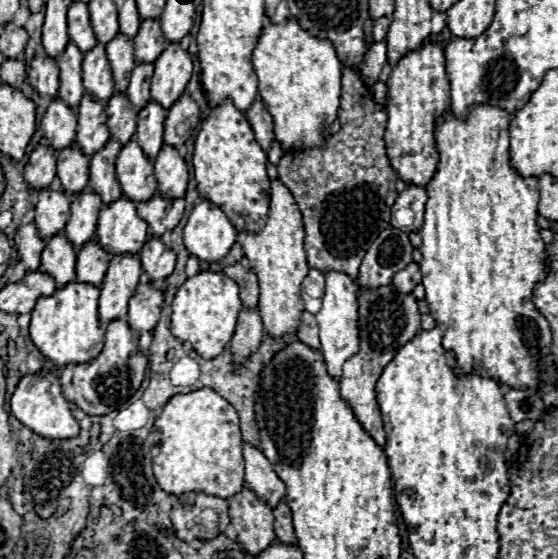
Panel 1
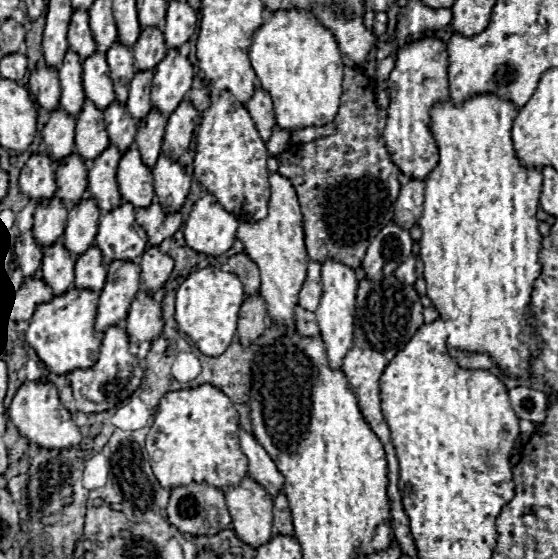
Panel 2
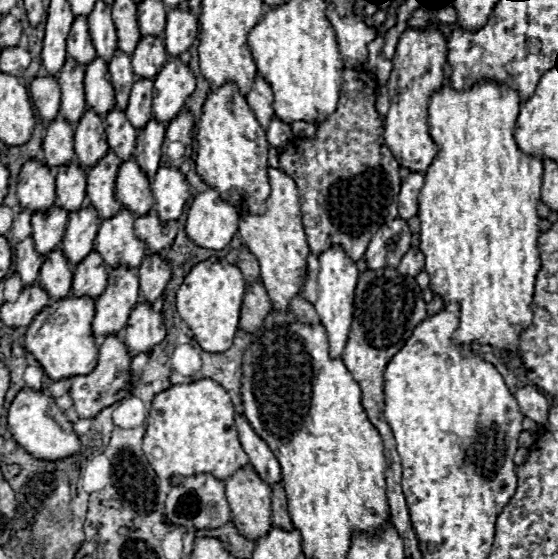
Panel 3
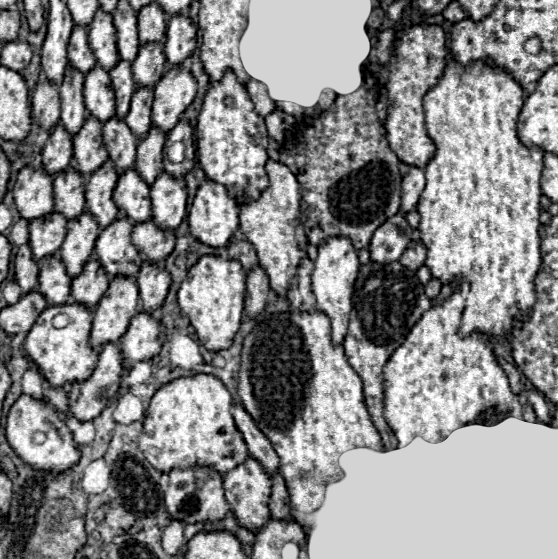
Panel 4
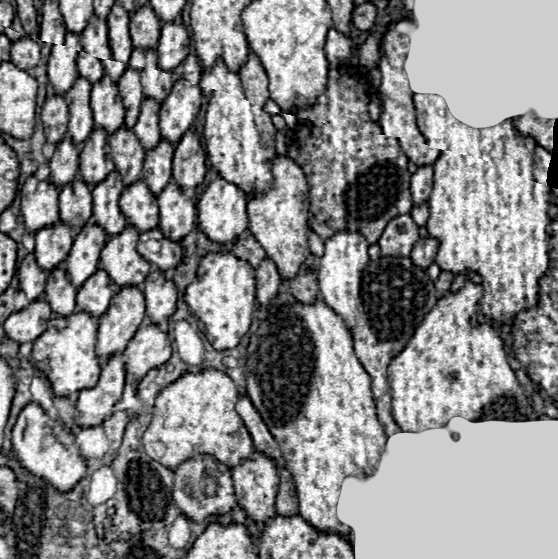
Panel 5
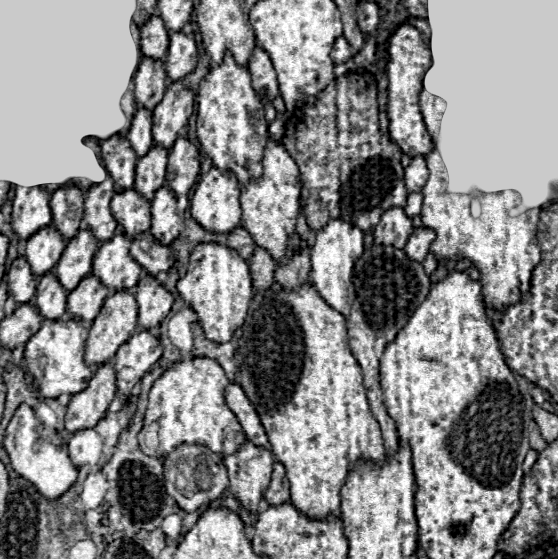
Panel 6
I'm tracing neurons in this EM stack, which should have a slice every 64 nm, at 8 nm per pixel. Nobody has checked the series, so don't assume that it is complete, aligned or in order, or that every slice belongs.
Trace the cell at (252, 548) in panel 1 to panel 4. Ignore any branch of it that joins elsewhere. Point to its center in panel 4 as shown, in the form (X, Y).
(248, 488)

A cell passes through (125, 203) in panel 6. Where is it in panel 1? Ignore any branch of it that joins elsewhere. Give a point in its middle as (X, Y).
(136, 173)

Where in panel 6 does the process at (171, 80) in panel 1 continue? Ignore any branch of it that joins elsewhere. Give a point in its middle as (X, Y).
(175, 112)

